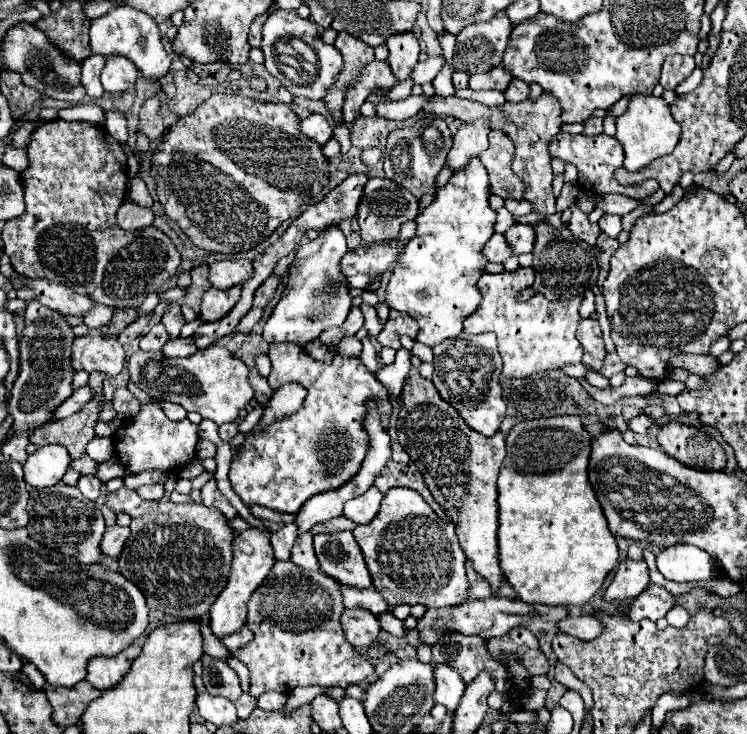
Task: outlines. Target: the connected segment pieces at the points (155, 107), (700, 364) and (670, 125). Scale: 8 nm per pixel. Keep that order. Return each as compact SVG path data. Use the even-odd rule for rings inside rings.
M162 86L140 108L140 124L138 124L138 130L144 132L150 140L162 138L164 128L166 128L164 122L162 122L162 116L160 116L160 108L162 108Z
M680 354L680 356L674 356L672 362L670 362L672 368L686 368L688 372L692 374L700 374L700 376L706 376L706 374L714 374L718 368L720 368L720 362L718 358L714 356L692 356L692 354Z
M634 94L628 110L618 116L616 120L616 138L624 146L624 168L628 172L638 172L652 160L668 154L674 150L674 146L680 140L680 124L672 118L668 104L662 98L656 96L644 96L644 94Z

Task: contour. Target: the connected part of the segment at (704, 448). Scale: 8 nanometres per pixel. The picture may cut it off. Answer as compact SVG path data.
M678 422L664 424L658 432L658 442L668 456L680 460L690 468L724 470L726 466L724 448L698 428Z

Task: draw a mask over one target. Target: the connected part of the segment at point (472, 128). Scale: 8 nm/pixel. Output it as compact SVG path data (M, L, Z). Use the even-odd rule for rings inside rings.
M476 120L472 124L462 124L462 128L454 136L454 144L446 156L446 166L452 172L464 170L464 166L480 156L488 148L488 124L482 120Z

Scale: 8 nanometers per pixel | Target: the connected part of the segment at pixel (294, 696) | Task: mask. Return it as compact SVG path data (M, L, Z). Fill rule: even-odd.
M322 686L296 688L296 690L294 690L294 692L288 696L288 702L286 702L284 710L286 710L286 712L292 712L294 708L298 708L298 706L302 706L302 704L312 702L312 698L314 698L314 696L318 696L318 694L324 694L324 692L322 692Z

